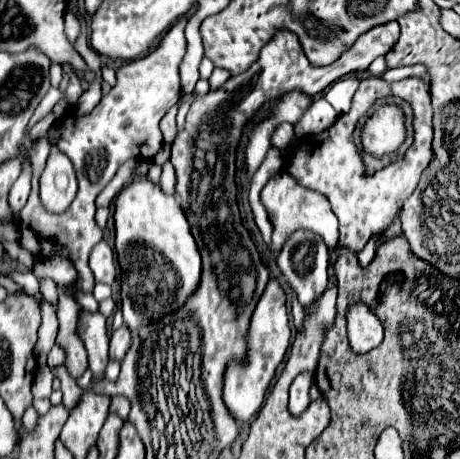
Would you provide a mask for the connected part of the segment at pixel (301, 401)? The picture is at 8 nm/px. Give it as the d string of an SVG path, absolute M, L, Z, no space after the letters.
M305 371L301 375L295 377L295 381L291 383L291 391L289 391L289 411L293 415L301 415L307 405L311 403L309 401L309 385L313 383L313 373Z

